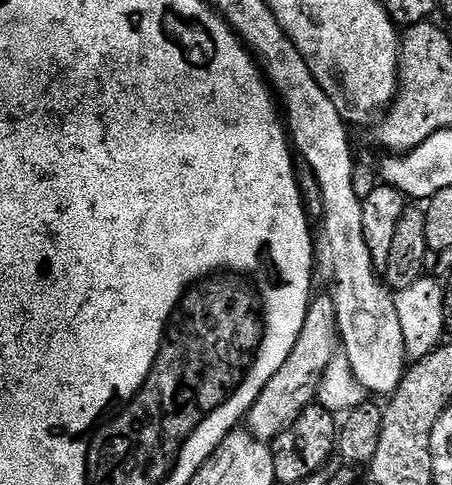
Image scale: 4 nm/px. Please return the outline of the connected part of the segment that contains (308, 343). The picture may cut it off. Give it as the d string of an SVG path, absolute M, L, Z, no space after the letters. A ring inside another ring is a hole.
M330 293L314 295L310 301L307 318L295 350L289 355L284 366L276 372L275 378L264 387L263 393L253 403L247 417L252 432L260 441L269 442L271 438L282 435L290 424L297 420L307 405L314 403L317 396L314 378L320 379L336 361L341 350L340 328L338 326L337 307Z

